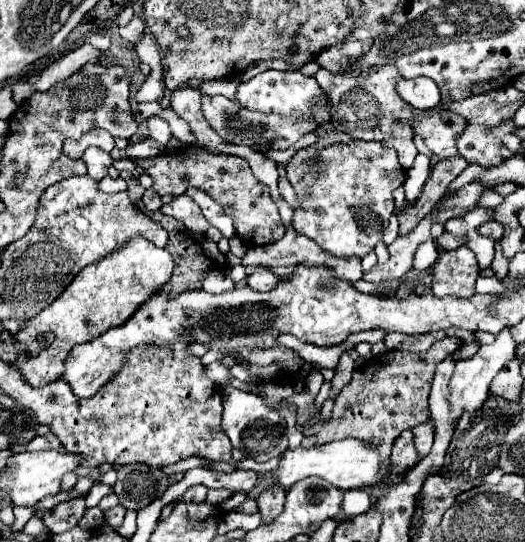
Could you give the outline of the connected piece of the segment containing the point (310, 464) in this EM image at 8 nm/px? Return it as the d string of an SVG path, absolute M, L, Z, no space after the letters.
M344 438L344 440L332 440L328 444L316 446L316 448L296 448L296 450L286 450L282 454L280 466L274 472L274 478L290 490L296 482L308 478L308 476L320 476L328 480L332 486L336 486L342 492L348 490L364 490L366 486L374 486L380 480L380 466L382 458L376 446L366 444L356 438Z

